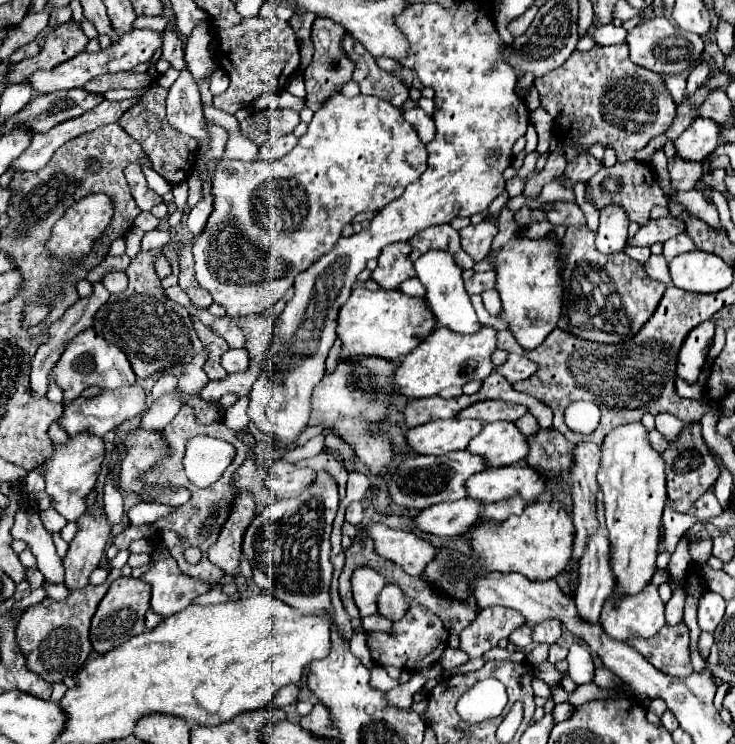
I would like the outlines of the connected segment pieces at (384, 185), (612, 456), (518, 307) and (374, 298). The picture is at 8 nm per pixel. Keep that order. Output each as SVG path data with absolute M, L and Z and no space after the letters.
M335 94L313 116L309 130L299 138L297 146L283 158L269 162L229 160L217 166L213 180L215 210L203 232L217 236L209 240L209 250L193 250L197 282L229 316L271 308L293 286L299 272L307 270L315 260L333 250L345 224L351 224L359 212L379 212L399 198L405 188L425 172L425 166L425 144L417 138L415 128L403 118L399 108L377 96L345 98Z
M629 422L611 430L601 444L601 464L597 472L603 490L605 518L611 540L613 570L621 594L641 592L655 574L655 558L661 538L661 514L667 500L665 460L651 446L649 430L641 422Z
M513 238L499 252L491 250L497 270L497 292L503 302L503 318L515 340L523 348L537 348L557 326L561 316L561 256L559 238L553 240L521 240Z
M353 288L349 302L339 310L337 318L337 334L343 340L343 350L339 358L351 358L357 354L373 354L389 360L397 360L399 356L409 354L413 348L419 346L419 342L435 330L435 316L427 304L425 298L409 298L397 290L377 290L371 292L367 288Z

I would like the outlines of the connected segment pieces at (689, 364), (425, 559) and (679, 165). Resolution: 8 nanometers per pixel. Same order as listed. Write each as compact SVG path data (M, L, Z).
M707 320L701 326L695 326L691 330L691 334L685 336L681 352L677 356L677 374L683 380L687 380L687 382L697 380L701 366L705 362L705 356L707 356L705 350L713 342L713 332L715 332L715 326L711 320Z
M383 522L367 524L363 530L373 538L377 554L399 564L411 576L421 576L435 560L435 548L411 532L393 530Z
M673 156L673 158L669 158L669 174L671 174L673 190L691 190L691 188L695 188L695 182L703 174L703 164Z

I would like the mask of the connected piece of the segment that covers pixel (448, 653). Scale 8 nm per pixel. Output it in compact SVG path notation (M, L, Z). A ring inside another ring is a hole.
M447 646L445 652L443 652L443 656L441 656L441 660L439 660L439 664L441 664L441 668L449 670L449 668L457 668L457 666L465 664L467 660L469 660L469 658L467 658L467 654L463 654L463 650Z

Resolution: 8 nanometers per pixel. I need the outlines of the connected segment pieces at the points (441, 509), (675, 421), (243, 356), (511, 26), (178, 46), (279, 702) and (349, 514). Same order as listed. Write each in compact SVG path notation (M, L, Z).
M461 498L455 502L439 502L437 506L425 508L417 518L419 530L437 536L469 534L477 524L483 510L483 502L475 498Z
M660 413L655 417L655 428L665 434L667 438L675 438L675 434L681 432L683 422L679 418L675 418L670 413Z
M245 348L227 350L221 356L221 366L227 372L243 372L243 370L247 370L247 366L249 366L249 354L247 354L247 350Z
M533 4L533 6L529 6L525 14L521 14L521 16L517 16L517 18L513 18L513 20L507 24L507 30L509 30L513 36L523 34L523 32L529 28L529 24L533 22L533 18L535 18L535 14L537 14L537 10L539 10L539 8L537 8L535 4Z
M163 32L163 60L167 60L173 68L181 70L181 66L185 66L185 50L183 50L183 42L179 40L179 36L175 32Z
M289 684L289 686L285 686L285 688L279 690L279 694L273 698L273 704L279 706L279 708L283 708L287 704L297 702L297 696L299 696L299 688L295 684Z
M351 502L351 504L347 506L345 520L347 520L347 522L351 522L351 524L355 526L355 524L359 524L359 522L361 522L361 518L363 518L363 506L361 506L361 502Z

